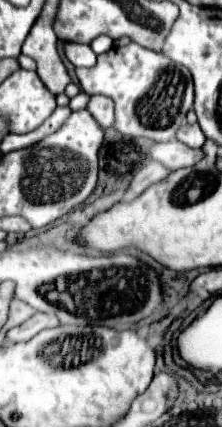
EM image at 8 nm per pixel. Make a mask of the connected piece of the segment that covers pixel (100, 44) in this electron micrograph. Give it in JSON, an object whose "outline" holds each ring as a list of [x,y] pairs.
{"outline":[[[100,35],[100,37],[96,37],[96,39],[90,43],[90,47],[92,47],[94,53],[100,55],[100,53],[112,49],[112,47],[114,47],[114,41],[112,41],[108,35]]]}

